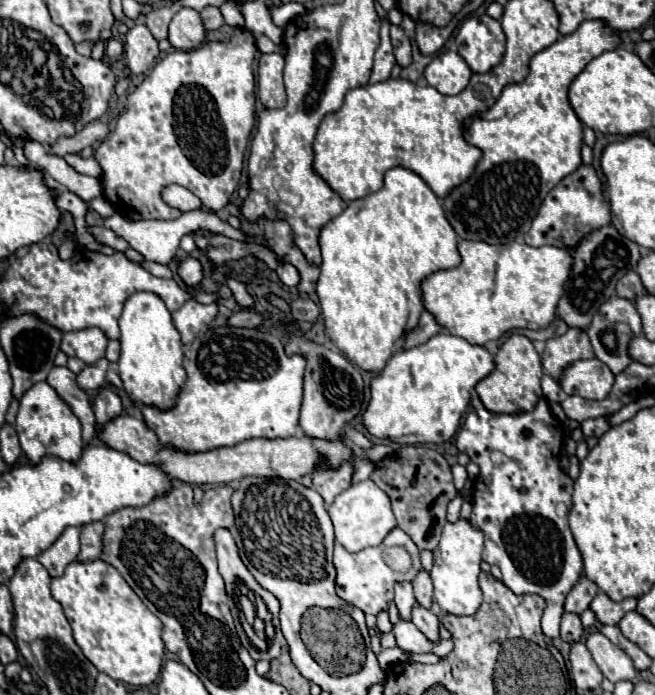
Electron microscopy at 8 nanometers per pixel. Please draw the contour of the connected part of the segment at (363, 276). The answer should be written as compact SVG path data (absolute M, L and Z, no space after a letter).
M388 170L384 186L378 192L350 202L350 206L320 232L322 264L316 294L324 316L326 336L358 368L366 372L380 372L386 360L404 348L408 324L414 328L420 320L420 312L424 308L420 288L422 282L438 270L460 264L462 258L456 244L456 232L446 220L440 200L428 188L428 184L412 170Z

